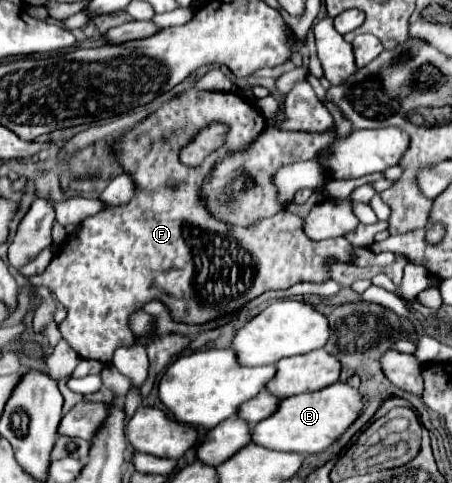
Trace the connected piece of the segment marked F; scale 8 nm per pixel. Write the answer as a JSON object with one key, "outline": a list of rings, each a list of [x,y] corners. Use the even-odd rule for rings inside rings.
{"outline":[[[191,88],[191,90],[183,92],[183,94],[179,94],[177,98],[169,100],[167,104],[163,104],[163,106],[161,106],[159,110],[155,110],[145,122],[133,126],[133,128],[127,132],[127,136],[123,138],[123,142],[121,142],[121,146],[119,146],[119,160],[121,160],[125,172],[129,172],[129,176],[133,176],[133,180],[135,180],[135,184],[137,184],[137,194],[135,194],[135,198],[133,198],[129,204],[123,204],[123,206],[117,206],[117,208],[115,208],[115,206],[113,206],[113,208],[109,206],[109,208],[105,208],[103,212],[85,218],[85,220],[81,222],[79,230],[65,242],[67,246],[63,244],[63,246],[57,250],[57,254],[53,256],[51,264],[47,266],[47,270],[43,270],[43,274],[37,274],[37,276],[31,276],[31,278],[29,278],[29,282],[31,282],[33,286],[45,286],[45,288],[49,288],[49,290],[55,294],[55,298],[67,308],[67,316],[65,316],[65,320],[59,324],[59,330],[61,330],[63,338],[79,352],[81,358],[91,358],[91,360],[99,360],[99,362],[103,362],[103,364],[111,364],[113,352],[115,352],[117,348],[121,348],[121,346],[131,346],[131,344],[137,342],[137,336],[135,336],[135,332],[133,332],[131,326],[129,326],[129,318],[131,318],[133,312],[141,310],[141,308],[143,308],[147,302],[151,302],[151,300],[163,302],[163,304],[169,308],[171,318],[173,318],[175,322],[197,324],[197,326],[199,326],[199,324],[207,324],[207,322],[211,322],[211,320],[217,320],[217,318],[223,318],[223,316],[233,314],[235,310],[243,308],[247,302],[255,300],[257,296],[261,296],[261,294],[267,292],[267,290],[285,290],[285,288],[289,288],[289,286],[293,286],[293,284],[297,284],[297,282],[327,282],[327,280],[329,280],[329,268],[327,268],[327,262],[329,262],[329,260],[337,260],[337,262],[345,262],[345,264],[353,264],[353,266],[389,266],[389,264],[393,264],[395,254],[391,254],[391,252],[379,252],[379,254],[375,254],[375,252],[371,252],[369,248],[353,246],[353,244],[351,244],[349,240],[345,240],[345,238],[327,240],[327,242],[311,242],[311,240],[305,236],[305,232],[303,232],[303,218],[291,216],[287,210],[281,210],[281,212],[277,212],[277,214],[271,216],[271,218],[263,218],[263,220],[255,222],[255,224],[249,226],[249,228],[229,226],[229,224],[221,222],[219,218],[215,218],[215,216],[207,210],[205,198],[199,198],[199,186],[203,184],[203,178],[205,178],[205,176],[215,168],[215,164],[221,162],[229,152],[239,152],[239,150],[242,149],[247,150],[246,147],[261,134],[261,126],[259,126],[259,122],[257,122],[257,120],[261,120],[261,118],[257,118],[257,114],[261,113],[255,107],[255,104],[253,104],[253,102],[247,102],[247,100],[241,98],[237,92],[203,92],[203,90]],[[213,120],[225,122],[225,124],[229,126],[225,146],[223,146],[219,152],[213,152],[199,168],[187,168],[187,166],[183,166],[181,160],[179,160],[179,150],[199,132],[199,128],[203,128],[203,124],[209,124],[209,122],[213,122]]]}

